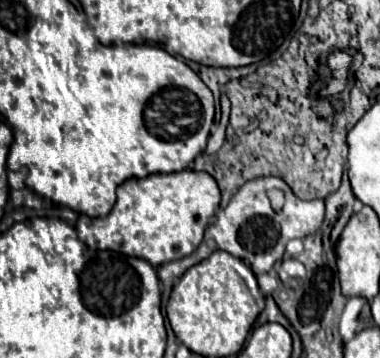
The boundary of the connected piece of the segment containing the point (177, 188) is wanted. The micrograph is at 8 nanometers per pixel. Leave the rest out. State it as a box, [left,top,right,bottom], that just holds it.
[77,171,221,267]

